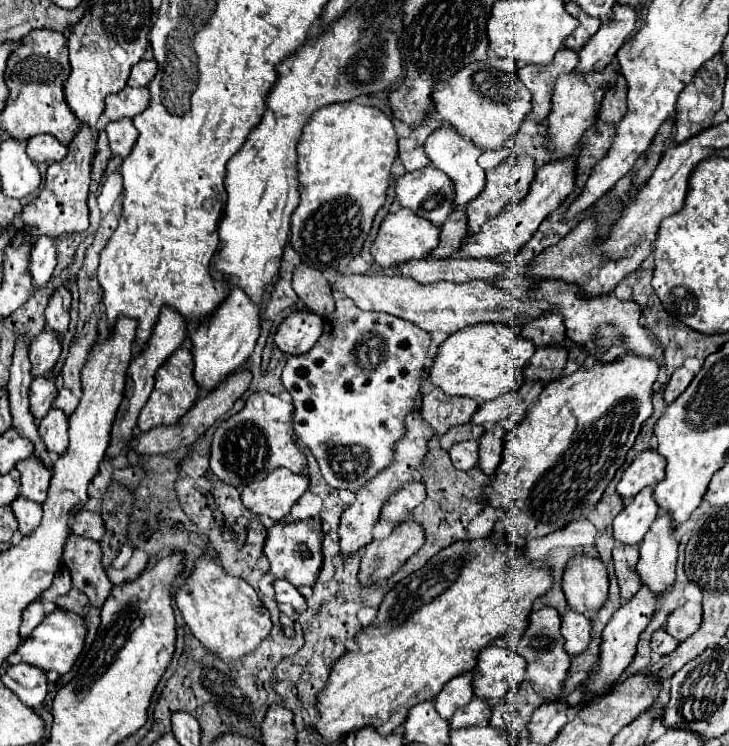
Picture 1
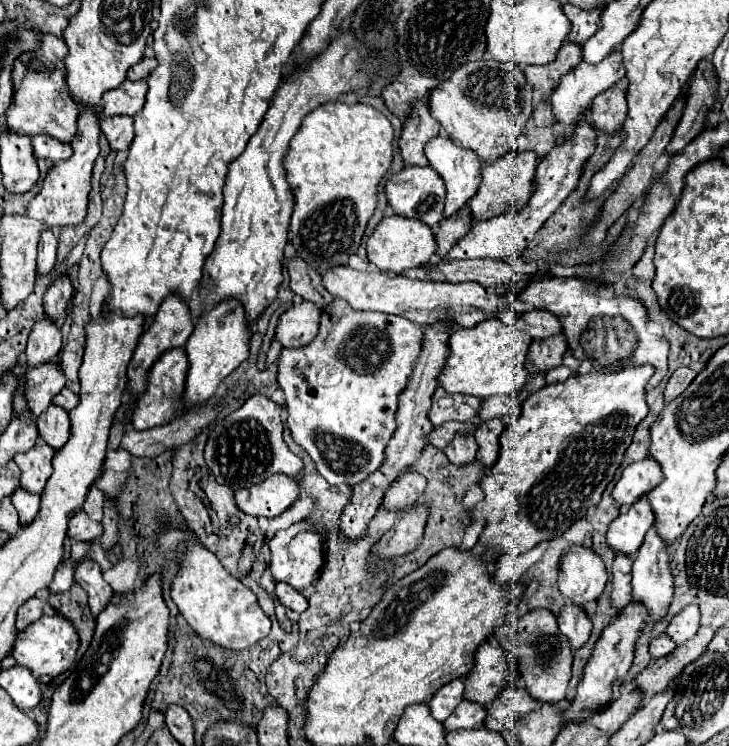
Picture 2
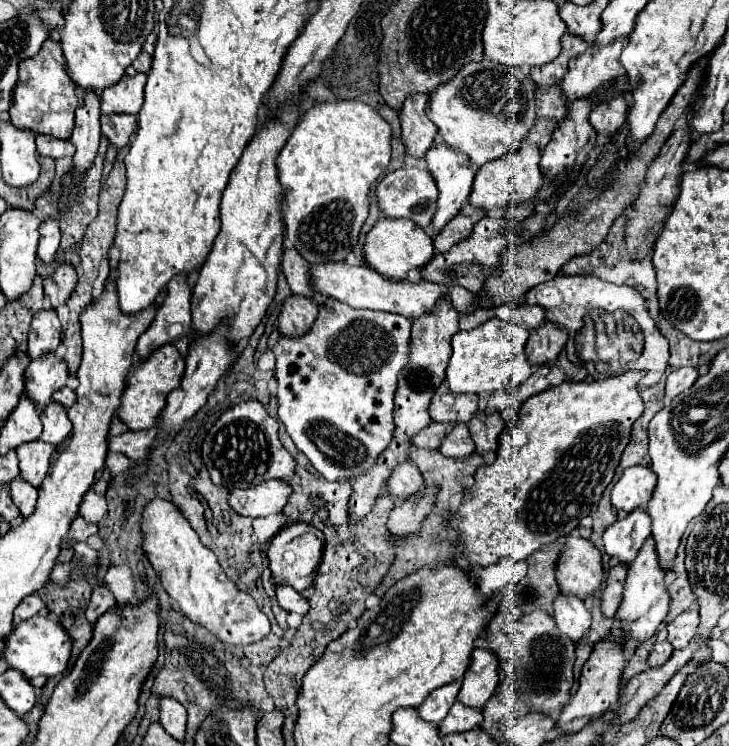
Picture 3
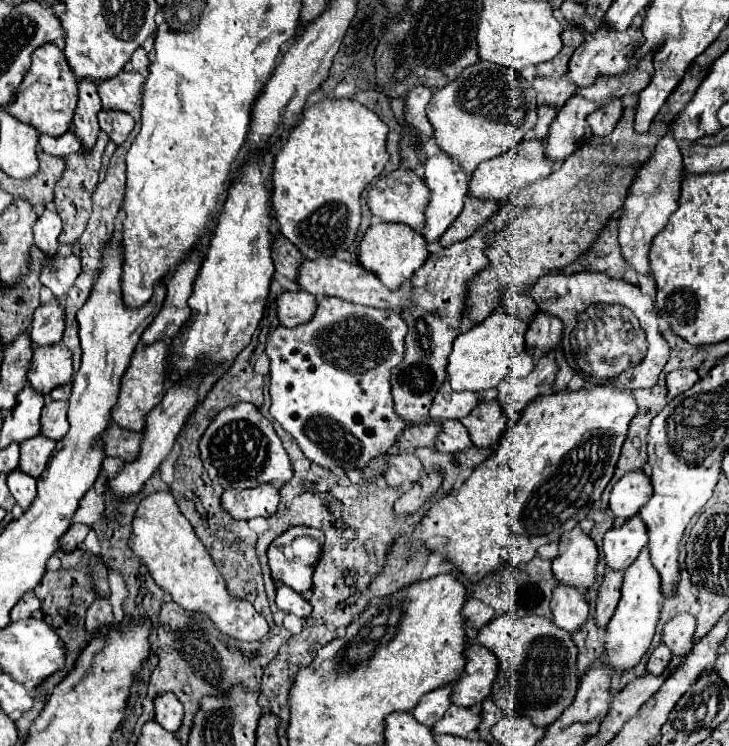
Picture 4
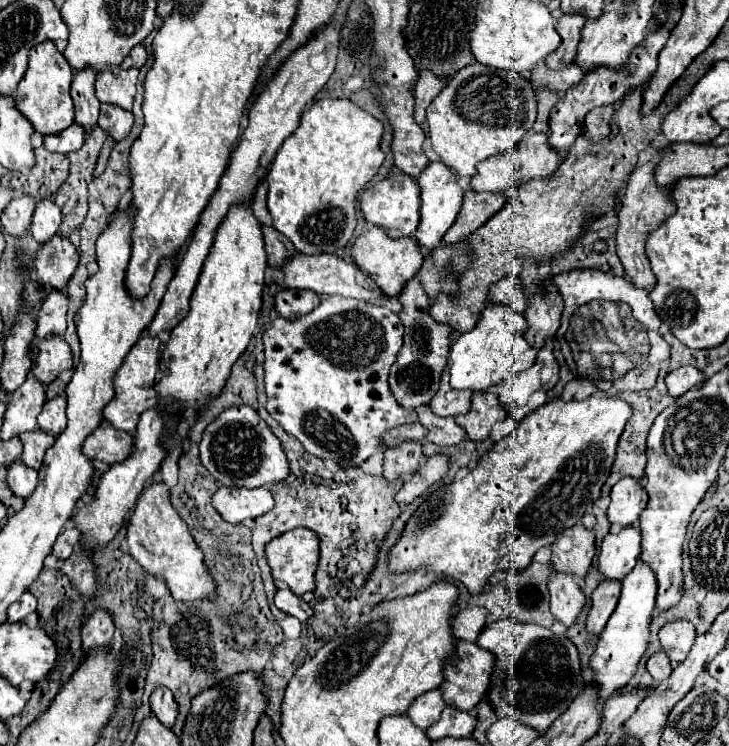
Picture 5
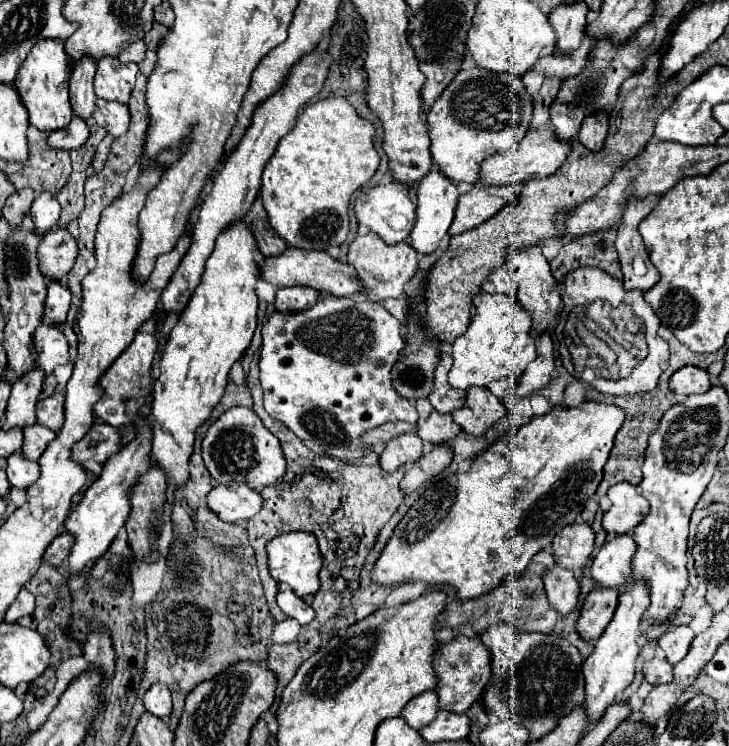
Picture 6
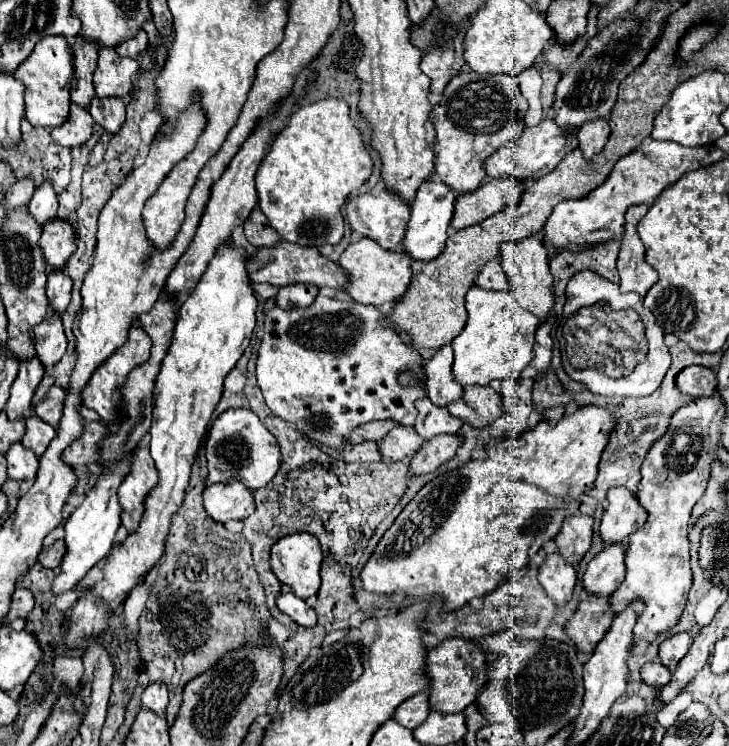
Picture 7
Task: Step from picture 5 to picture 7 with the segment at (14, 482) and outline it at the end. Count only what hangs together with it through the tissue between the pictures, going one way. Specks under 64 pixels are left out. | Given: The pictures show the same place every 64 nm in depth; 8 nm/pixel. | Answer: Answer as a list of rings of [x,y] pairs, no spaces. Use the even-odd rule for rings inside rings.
[[[12,444],[12,448],[6,452],[8,460],[8,478],[16,482],[34,480],[38,472],[38,458],[34,452],[28,452],[22,444]]]

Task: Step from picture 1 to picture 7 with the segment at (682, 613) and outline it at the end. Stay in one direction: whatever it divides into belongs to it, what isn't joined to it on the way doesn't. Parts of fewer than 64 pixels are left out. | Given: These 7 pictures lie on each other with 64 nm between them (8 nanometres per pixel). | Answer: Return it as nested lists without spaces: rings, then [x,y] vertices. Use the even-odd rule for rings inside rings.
[[[678,632],[670,638],[666,638],[660,644],[660,658],[668,668],[676,668],[676,664],[684,658],[684,654],[688,652],[692,644],[692,636],[688,632]]]

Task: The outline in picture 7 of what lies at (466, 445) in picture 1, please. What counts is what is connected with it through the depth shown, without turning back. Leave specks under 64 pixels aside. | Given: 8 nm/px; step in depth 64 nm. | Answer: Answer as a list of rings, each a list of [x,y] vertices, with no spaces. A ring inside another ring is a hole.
[[[428,398],[416,400],[416,408],[418,408],[418,418],[414,428],[424,440],[432,440],[434,436],[440,434],[456,434],[462,426],[462,422],[450,416],[446,408],[436,408]]]

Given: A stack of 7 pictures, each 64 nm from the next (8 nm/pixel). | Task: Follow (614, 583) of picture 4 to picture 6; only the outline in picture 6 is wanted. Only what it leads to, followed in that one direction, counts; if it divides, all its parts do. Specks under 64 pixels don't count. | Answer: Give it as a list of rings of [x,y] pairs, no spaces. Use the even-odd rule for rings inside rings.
[[[594,588],[586,596],[586,604],[582,608],[582,616],[576,624],[576,630],[584,640],[598,640],[608,622],[614,616],[618,606],[618,588]]]

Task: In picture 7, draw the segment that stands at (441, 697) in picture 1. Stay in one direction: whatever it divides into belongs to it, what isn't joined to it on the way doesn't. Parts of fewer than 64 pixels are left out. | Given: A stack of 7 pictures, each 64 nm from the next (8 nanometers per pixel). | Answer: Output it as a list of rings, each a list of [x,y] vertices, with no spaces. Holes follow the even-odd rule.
[[[420,692],[420,694],[408,698],[406,702],[402,702],[402,704],[396,708],[394,720],[400,722],[402,726],[414,730],[414,728],[418,728],[420,724],[426,722],[426,718],[428,718],[430,712],[432,712],[432,708],[430,708],[428,692]]]

